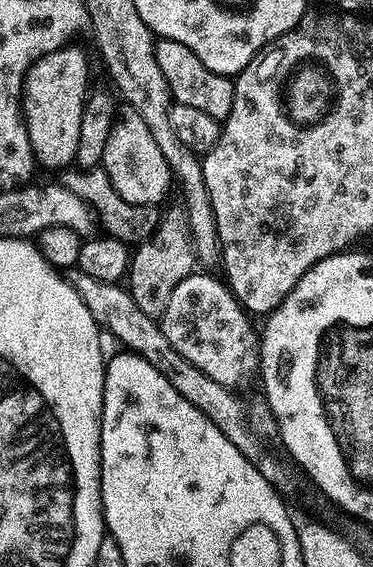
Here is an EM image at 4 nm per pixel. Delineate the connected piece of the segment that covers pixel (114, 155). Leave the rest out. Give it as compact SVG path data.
M131 109L121 110L112 124L102 170L110 177L110 185L118 189L118 197L122 197L122 201L143 207L160 205L168 195L168 186L174 183L166 157L162 157L162 149L158 149L154 141L154 133L150 133L140 114Z

